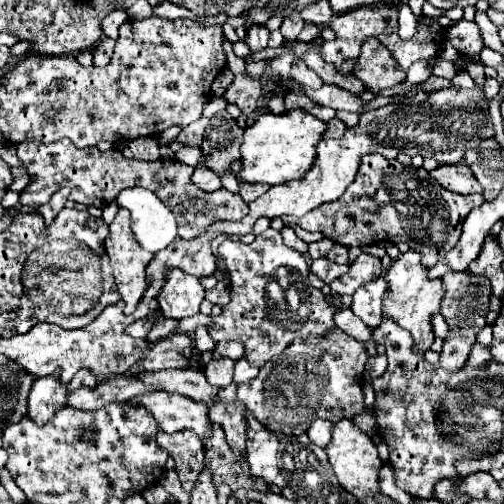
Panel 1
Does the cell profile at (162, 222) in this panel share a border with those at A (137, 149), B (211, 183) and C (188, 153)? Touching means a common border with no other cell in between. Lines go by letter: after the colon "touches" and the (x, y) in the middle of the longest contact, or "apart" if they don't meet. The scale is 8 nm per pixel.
A: apart
B: apart
C: apart

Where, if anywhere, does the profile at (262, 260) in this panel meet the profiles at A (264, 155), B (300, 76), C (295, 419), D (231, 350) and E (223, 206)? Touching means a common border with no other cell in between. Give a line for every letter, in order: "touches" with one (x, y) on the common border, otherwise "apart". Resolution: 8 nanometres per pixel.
A: apart
B: apart
C: touches (293, 340)
D: touches (235, 340)
E: apart

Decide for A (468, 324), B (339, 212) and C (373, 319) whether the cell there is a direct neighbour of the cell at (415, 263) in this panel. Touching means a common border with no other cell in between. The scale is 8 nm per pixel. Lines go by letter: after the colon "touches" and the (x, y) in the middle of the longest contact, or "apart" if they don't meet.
A: touches (443, 295)
B: touches (420, 257)
C: touches (384, 296)

